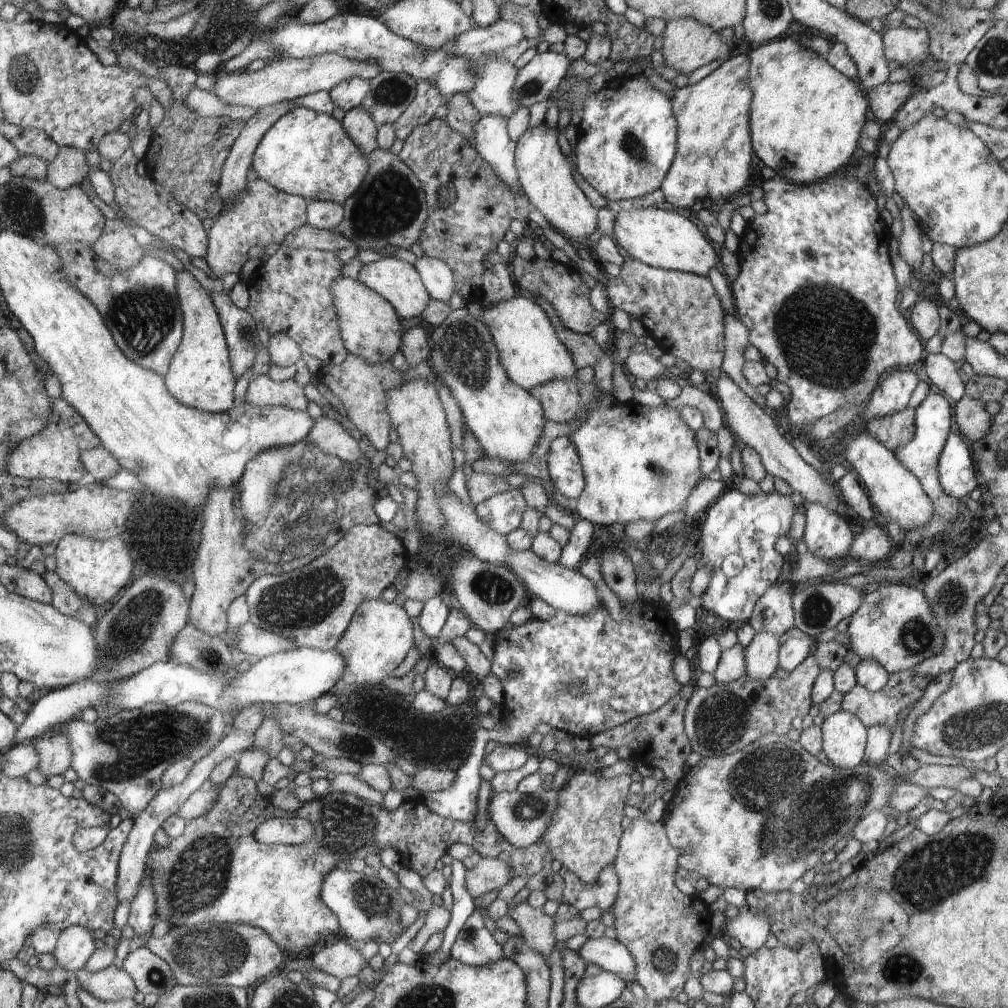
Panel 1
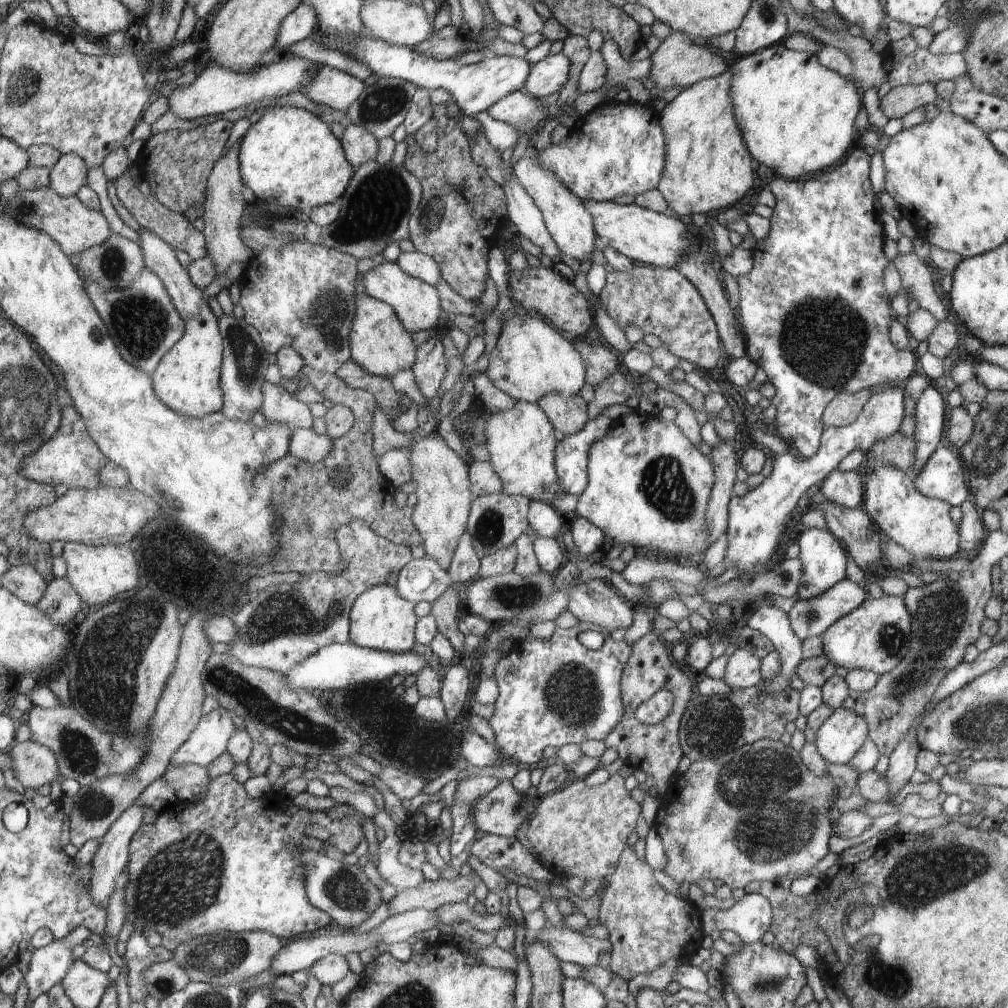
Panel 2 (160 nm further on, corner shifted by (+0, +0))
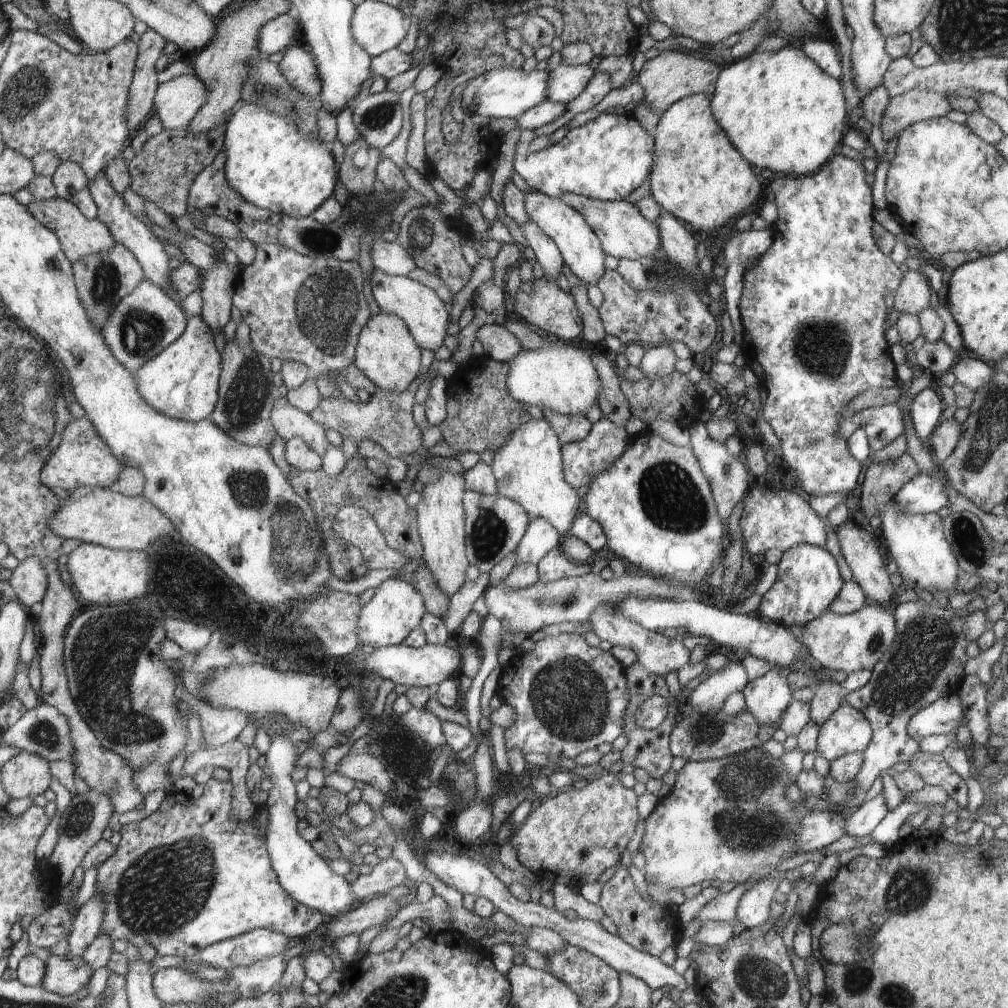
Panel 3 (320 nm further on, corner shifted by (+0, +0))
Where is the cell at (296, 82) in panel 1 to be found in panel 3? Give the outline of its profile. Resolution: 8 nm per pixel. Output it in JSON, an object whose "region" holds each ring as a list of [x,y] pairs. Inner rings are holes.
{"region":[[[178,76],[165,84],[159,84],[154,96],[153,113],[161,119],[164,129],[184,130],[189,127],[194,116],[198,114],[198,110],[201,110],[206,104],[209,96],[210,90],[208,90],[206,82],[202,82],[198,76]]]}

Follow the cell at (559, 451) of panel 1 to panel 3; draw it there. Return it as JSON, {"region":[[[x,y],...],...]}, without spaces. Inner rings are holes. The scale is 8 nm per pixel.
{"region":[[[602,414],[602,418],[592,424],[590,433],[584,440],[576,440],[576,442],[566,443],[564,449],[564,475],[569,485],[575,489],[590,484],[592,478],[596,478],[598,474],[602,474],[610,464],[614,464],[629,446],[629,436],[625,428],[616,426],[614,422],[610,422],[610,418],[606,418]]]}

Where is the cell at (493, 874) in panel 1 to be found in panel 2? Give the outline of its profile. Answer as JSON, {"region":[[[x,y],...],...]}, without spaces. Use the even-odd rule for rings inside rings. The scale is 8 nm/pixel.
{"region":[[[475,874],[475,876],[457,875],[454,880],[446,880],[446,878],[439,878],[435,882],[425,880],[416,889],[398,891],[398,894],[388,902],[388,912],[390,912],[390,916],[393,916],[394,914],[400,914],[400,912],[409,912],[415,909],[432,911],[444,906],[444,904],[466,902],[466,900],[474,896],[477,879],[482,881],[478,874]]]}

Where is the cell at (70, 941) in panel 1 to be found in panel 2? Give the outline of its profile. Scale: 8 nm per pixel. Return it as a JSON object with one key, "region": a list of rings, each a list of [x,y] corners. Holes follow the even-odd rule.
{"region":[[[60,939],[32,951],[32,960],[24,979],[28,984],[28,1002],[30,1004],[40,996],[48,993],[52,986],[58,985],[76,962],[72,948],[64,946]]]}

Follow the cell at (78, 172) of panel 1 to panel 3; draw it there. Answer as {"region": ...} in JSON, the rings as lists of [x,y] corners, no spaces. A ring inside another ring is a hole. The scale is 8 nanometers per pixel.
{"region":[[[64,160],[51,177],[57,197],[71,201],[76,192],[87,189],[88,180],[80,164],[72,160]]]}

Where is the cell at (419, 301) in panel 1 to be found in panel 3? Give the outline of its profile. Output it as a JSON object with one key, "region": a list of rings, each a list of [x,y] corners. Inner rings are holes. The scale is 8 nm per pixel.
{"region":[[[380,270],[373,271],[370,284],[380,311],[404,319],[413,338],[420,344],[422,350],[432,350],[436,353],[446,338],[446,326],[450,320],[446,304],[440,300],[438,294],[407,276],[390,275]]]}

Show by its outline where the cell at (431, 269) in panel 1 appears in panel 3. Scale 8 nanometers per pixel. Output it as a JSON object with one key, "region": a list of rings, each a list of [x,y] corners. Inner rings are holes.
{"region":[[[383,238],[372,242],[372,264],[374,270],[390,275],[408,276],[414,268],[418,268],[400,244],[386,242]]]}

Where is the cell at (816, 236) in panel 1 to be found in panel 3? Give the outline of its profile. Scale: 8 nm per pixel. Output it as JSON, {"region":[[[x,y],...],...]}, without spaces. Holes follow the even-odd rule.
{"region":[[[838,153],[817,172],[771,179],[767,188],[774,193],[778,208],[778,220],[772,225],[772,243],[743,277],[739,301],[743,327],[741,354],[768,393],[766,404],[756,417],[770,424],[780,440],[781,458],[794,470],[798,484],[810,497],[859,490],[865,464],[850,456],[847,440],[840,438],[840,414],[864,390],[891,388],[901,383],[885,338],[889,328],[885,329],[884,322],[892,310],[887,308],[884,296],[899,288],[903,273],[874,240],[875,207],[871,186],[865,178],[863,164]]]}

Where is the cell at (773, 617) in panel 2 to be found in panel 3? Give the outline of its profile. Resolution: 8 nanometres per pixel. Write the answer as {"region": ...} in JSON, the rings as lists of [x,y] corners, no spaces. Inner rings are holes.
{"region":[[[773,666],[765,675],[752,680],[741,693],[745,697],[748,712],[762,726],[778,724],[780,716],[793,701],[788,678],[782,675],[782,666]]]}

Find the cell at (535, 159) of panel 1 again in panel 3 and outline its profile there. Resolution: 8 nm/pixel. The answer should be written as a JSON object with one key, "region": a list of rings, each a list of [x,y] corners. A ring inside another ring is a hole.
{"region":[[[530,186],[524,192],[524,202],[528,217],[532,218],[540,226],[540,229],[554,240],[562,254],[563,262],[570,268],[572,274],[586,285],[597,284],[598,280],[602,278],[602,274],[605,274],[607,270],[606,255],[605,252],[602,252],[601,240],[586,222],[584,216],[572,206],[568,206],[564,200],[550,198],[549,195],[542,194],[540,190],[535,190]]]}

